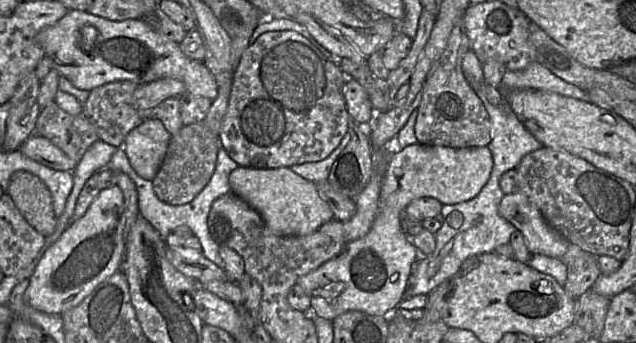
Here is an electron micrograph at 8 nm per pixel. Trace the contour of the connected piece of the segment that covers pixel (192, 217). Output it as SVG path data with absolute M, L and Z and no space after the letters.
M221 147L217 154L214 173L203 190L189 203L183 205L170 205L158 199L153 191L153 185L151 181L146 180L137 174L137 172L131 166L123 148L116 148L117 149L112 155L109 163L106 166L102 167L101 170L97 171L97 173L100 174L104 169L111 169L114 172L123 172L128 175L134 182L137 189L139 214L152 224L152 226L162 236L162 238L166 239L166 237L179 226L189 227L201 244L202 254L208 260L224 270L224 262L219 255L219 245L213 240L209 233L208 216L213 202L217 198L231 192L231 187L229 185L229 175L234 169L239 166L237 162L233 161L229 157L225 149Z

